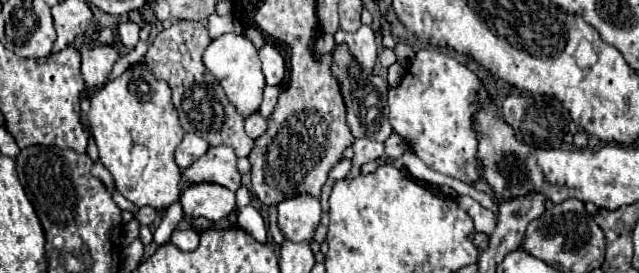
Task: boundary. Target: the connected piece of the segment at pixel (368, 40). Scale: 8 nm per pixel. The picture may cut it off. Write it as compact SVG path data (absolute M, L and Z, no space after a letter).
M361 25L355 33L347 33L347 31L337 31L335 33L335 41L337 43L347 43L353 57L361 63L363 71L373 71L375 59L377 59L377 45L375 45L375 35L371 31L371 27Z

